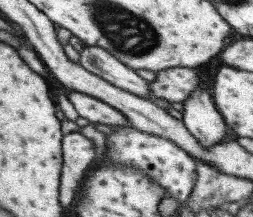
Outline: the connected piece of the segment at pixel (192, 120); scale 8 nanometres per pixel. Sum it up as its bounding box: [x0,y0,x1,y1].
[182,85,227,148]

